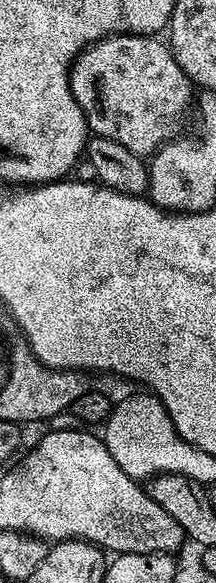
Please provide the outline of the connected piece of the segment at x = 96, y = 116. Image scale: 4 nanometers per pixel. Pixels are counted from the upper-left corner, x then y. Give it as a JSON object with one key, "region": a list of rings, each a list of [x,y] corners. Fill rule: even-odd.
{"region":[[[114,34],[82,50],[71,65],[71,91],[85,116],[88,131],[100,138],[117,140],[117,144],[125,144],[129,152],[140,156],[154,155],[176,137],[175,126],[182,124],[187,109],[193,106],[191,79],[171,55],[170,45],[159,40],[145,34]]]}

